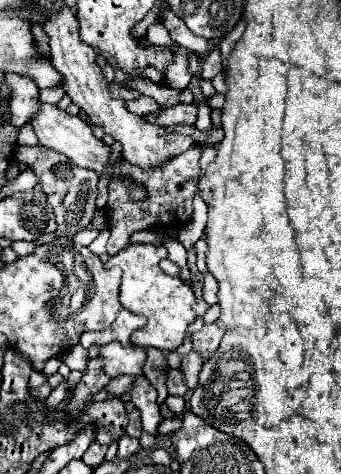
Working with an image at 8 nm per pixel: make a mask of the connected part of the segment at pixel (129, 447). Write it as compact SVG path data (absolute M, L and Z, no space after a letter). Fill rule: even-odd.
M122 436L120 440L118 440L118 456L120 458L130 458L132 454L136 454L140 450L140 442L138 442L138 438L130 438L130 436Z

